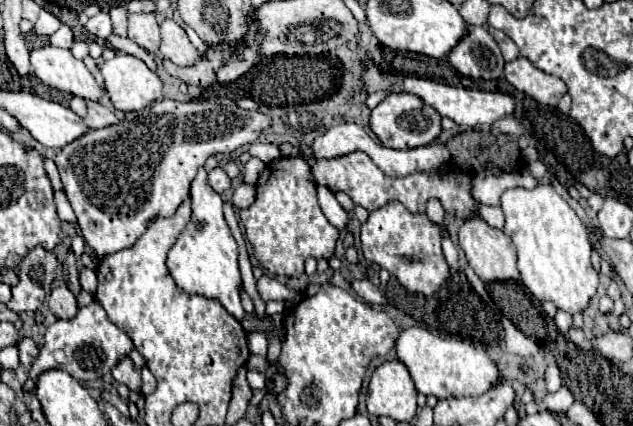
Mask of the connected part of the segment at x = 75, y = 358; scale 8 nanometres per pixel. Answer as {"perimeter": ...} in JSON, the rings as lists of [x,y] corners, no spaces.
{"perimeter":[[[92,301],[88,307],[80,307],[76,317],[58,319],[46,331],[46,343],[34,361],[30,375],[24,383],[24,391],[32,393],[36,387],[36,379],[40,373],[50,369],[62,369],[70,373],[78,381],[96,381],[104,373],[112,371],[120,359],[124,359],[134,349],[134,343],[126,331],[116,327],[104,313],[104,309]]]}

